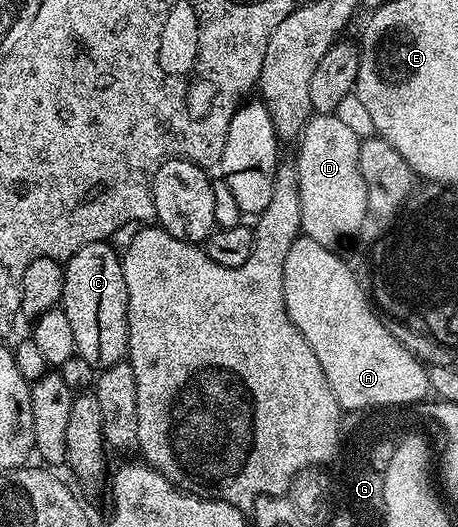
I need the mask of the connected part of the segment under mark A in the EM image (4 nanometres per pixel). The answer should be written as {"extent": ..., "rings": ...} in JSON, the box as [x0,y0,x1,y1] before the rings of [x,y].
{"extent":[283,235,428,405],"rings":[[[300,235],[289,247],[283,268],[285,307],[291,322],[313,347],[321,371],[341,404],[370,405],[372,402],[422,402],[428,396],[427,369],[410,353],[396,334],[381,320],[363,288],[356,270],[335,254],[334,248]]]}

